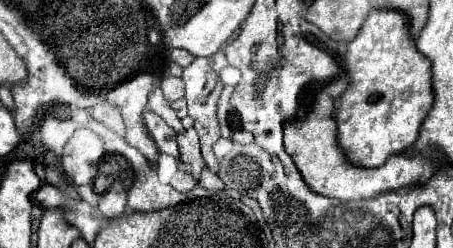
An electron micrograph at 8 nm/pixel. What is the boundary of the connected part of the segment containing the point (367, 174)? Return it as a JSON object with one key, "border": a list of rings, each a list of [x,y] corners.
{"border":[[[340,73],[338,79],[324,85],[322,91],[316,95],[316,101],[308,119],[304,121],[296,119],[284,125],[286,153],[294,159],[306,185],[312,191],[326,195],[326,197],[334,197],[340,201],[360,201],[360,199],[372,199],[386,191],[396,191],[402,187],[426,183],[436,173],[436,169],[420,153],[414,153],[414,155],[396,153],[386,159],[384,169],[366,169],[348,161],[344,149],[336,141],[338,131],[336,131],[336,119],[334,119],[334,111],[336,111],[334,105],[346,89],[348,89],[348,75]]]}

